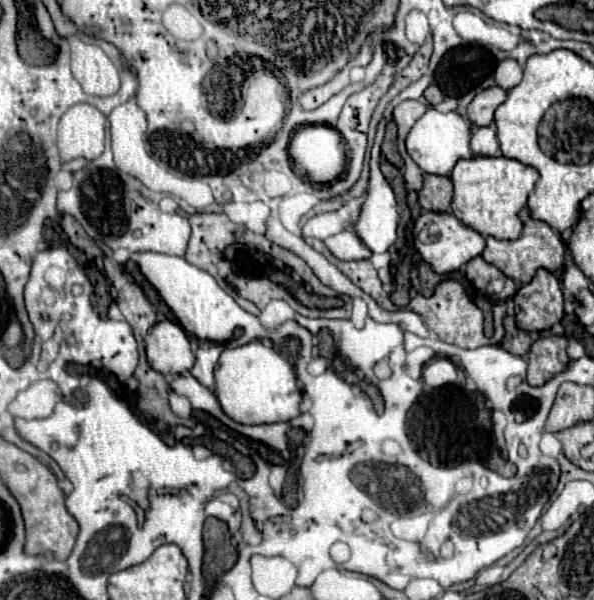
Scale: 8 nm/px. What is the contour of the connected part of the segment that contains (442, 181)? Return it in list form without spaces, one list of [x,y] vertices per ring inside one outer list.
[[[425,174],[423,188],[419,190],[421,208],[445,212],[451,204],[451,196],[453,196],[453,182],[451,182],[449,176]]]

